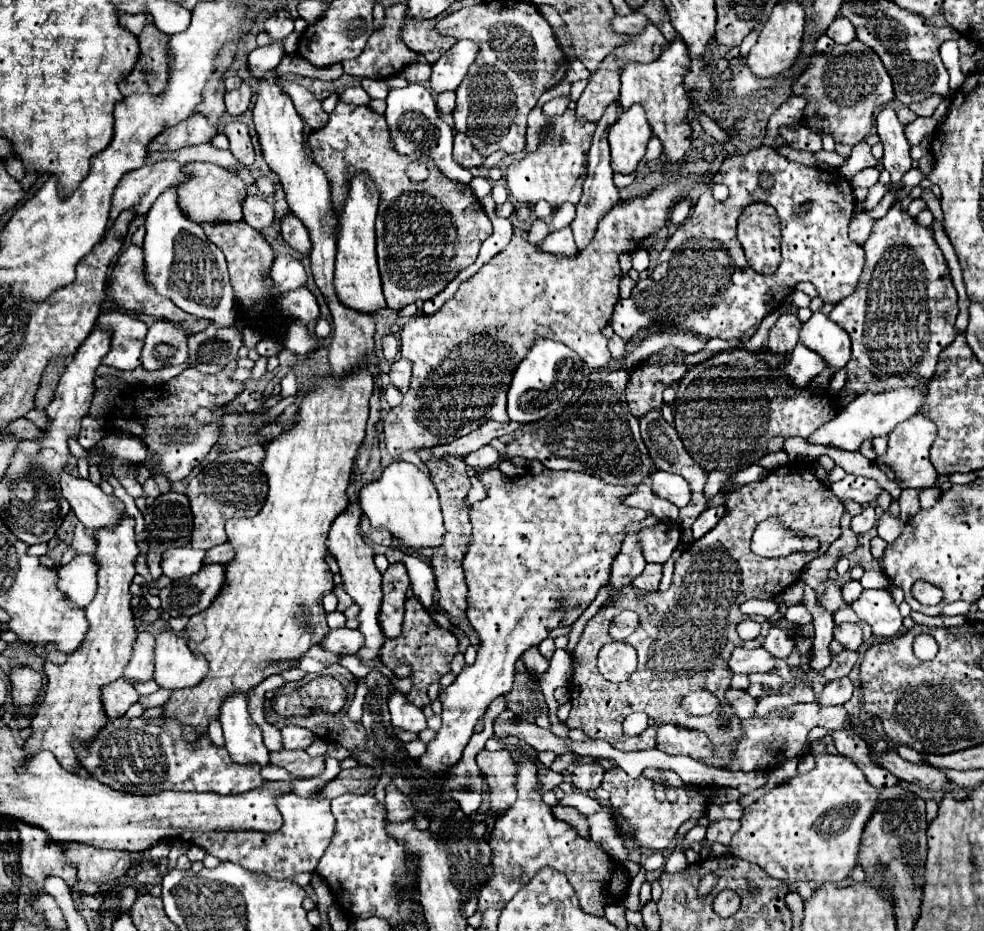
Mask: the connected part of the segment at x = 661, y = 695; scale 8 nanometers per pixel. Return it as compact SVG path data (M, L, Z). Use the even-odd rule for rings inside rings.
M805 464L797 466L779 466L771 470L763 480L747 484L727 496L727 514L721 522L703 538L695 540L691 548L687 548L675 560L673 584L667 592L651 592L643 600L637 598L633 586L625 586L611 606L601 608L589 624L573 652L573 682L569 686L571 694L571 712L567 718L569 728L579 728L591 738L599 738L609 742L613 748L627 750L649 750L655 748L657 728L663 724L675 724L683 728L697 728L711 738L715 748L715 756L719 760L727 760L731 756L731 748L735 748L735 740L743 736L743 724L735 718L733 708L725 700L725 692L731 686L733 672L729 670L727 660L735 646L743 648L761 648L763 640L743 642L737 636L737 624L745 620L745 614L739 606L749 598L775 598L789 584L797 582L805 564L811 562L811 556L793 554L785 558L763 558L751 552L751 536L755 528L771 518L781 518L791 530L805 532L817 536L821 540L821 548L815 552L817 556L825 554L827 548L841 536L841 516L845 506L833 496L829 486L821 484ZM645 604L655 608L653 614L645 614ZM621 610L633 610L641 618L641 626L625 640L635 646L639 654L637 670L621 684L613 684L605 680L597 670L597 654L607 644L613 642L609 636L609 626L613 616ZM695 690L709 690L719 698L721 708L729 712L729 730L725 734L717 728L717 718L693 716L681 708L681 700ZM633 712L645 712L655 720L655 726L647 728L639 736L623 734L623 720Z

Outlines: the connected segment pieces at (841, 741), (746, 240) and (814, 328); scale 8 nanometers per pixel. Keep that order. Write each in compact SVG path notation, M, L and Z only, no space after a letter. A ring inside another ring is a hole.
M839 730L839 732L833 732L833 742L835 742L835 748L841 756L849 758L855 766L859 766L867 780L873 780L871 784L875 788L887 788L887 786L895 786L899 784L899 778L893 776L889 772L889 782L879 782L879 780L885 780L885 770L879 768L871 756L869 756L869 748L867 748L867 742L863 742L861 736L857 736L853 730Z
M755 202L739 216L737 238L743 244L745 256L759 274L773 274L781 264L781 228L775 208Z
M815 312L801 328L799 342L823 356L831 370L841 370L851 358L851 340L843 328L831 322L825 314Z

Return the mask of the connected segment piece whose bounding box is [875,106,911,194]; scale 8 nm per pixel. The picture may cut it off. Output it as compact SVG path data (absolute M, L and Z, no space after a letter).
M885 106L875 118L877 134L883 142L883 168L891 174L891 194L901 190L901 178L911 170L911 146L905 138L903 126L897 120L897 112L891 106Z

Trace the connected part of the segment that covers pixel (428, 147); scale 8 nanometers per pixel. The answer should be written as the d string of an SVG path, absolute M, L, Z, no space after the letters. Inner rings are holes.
M409 84L401 90L389 90L385 120L387 120L387 126L391 128L391 136L393 136L397 152L401 152L401 154L427 154L433 158L437 168L453 182L461 182L461 184L471 182L473 174L469 170L463 170L463 166L459 166L451 156L453 132L439 116L431 90L423 88L421 84Z

